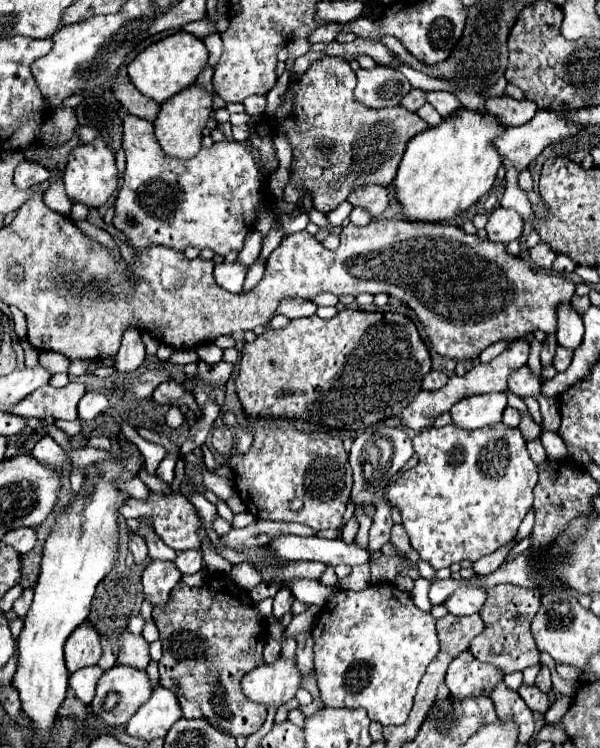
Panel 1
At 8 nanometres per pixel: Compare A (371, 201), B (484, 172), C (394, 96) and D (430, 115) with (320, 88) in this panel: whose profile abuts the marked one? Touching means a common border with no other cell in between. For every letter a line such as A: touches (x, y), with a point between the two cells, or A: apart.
A: touches (365, 185)
B: touches (405, 150)
C: touches (364, 105)
D: touches (423, 119)

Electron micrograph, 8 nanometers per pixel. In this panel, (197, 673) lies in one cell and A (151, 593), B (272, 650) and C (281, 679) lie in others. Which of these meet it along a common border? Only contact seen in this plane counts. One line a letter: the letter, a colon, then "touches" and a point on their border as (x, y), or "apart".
A: touches (169, 596)
B: touches (262, 651)
C: touches (245, 693)

